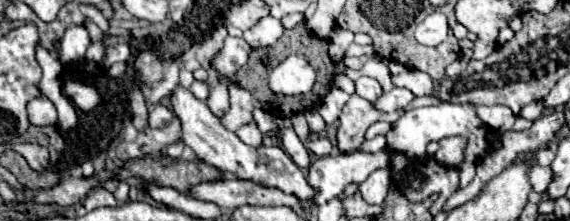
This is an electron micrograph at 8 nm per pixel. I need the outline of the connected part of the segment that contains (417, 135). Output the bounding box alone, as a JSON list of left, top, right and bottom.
[386,103,490,163]

